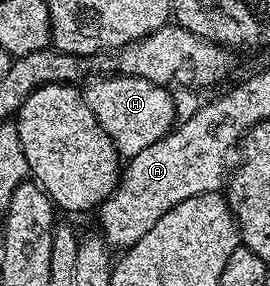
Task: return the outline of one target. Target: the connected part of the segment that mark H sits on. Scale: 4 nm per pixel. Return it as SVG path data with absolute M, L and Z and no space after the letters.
M102 75L99 78L99 81L91 80L85 86L86 105L123 158L140 155L144 147L152 147L152 143L165 137L174 128L176 97L173 92L169 93L171 90L167 86L153 85L143 77Z

